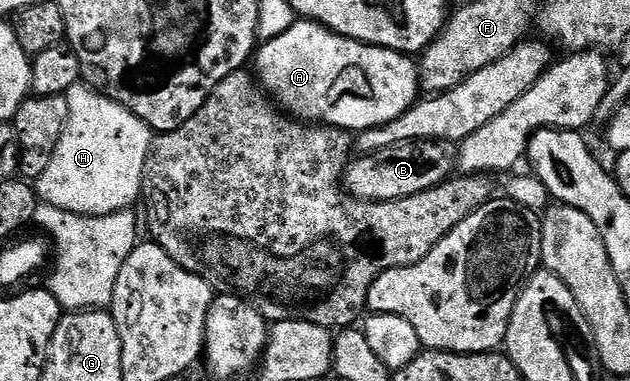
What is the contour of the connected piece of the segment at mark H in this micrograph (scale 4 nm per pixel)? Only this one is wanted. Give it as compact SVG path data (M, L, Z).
M79 84L68 88L68 92L65 94L68 100L68 124L64 128L64 132L60 136L60 144L56 144L56 152L50 157L49 162L45 166L41 167L40 173L42 174L36 181L36 193L45 205L55 206L61 210L67 210L73 214L86 214L89 218L92 216L108 216L114 214L117 210L129 210L135 203L139 201L142 192L142 177L144 176L144 164L146 163L146 157L150 151L150 144L152 141L152 131L148 124L144 124L144 120L140 120L134 115L128 108L121 106L119 102L114 102L110 98L104 97L103 94L99 94L93 86L89 84Z

